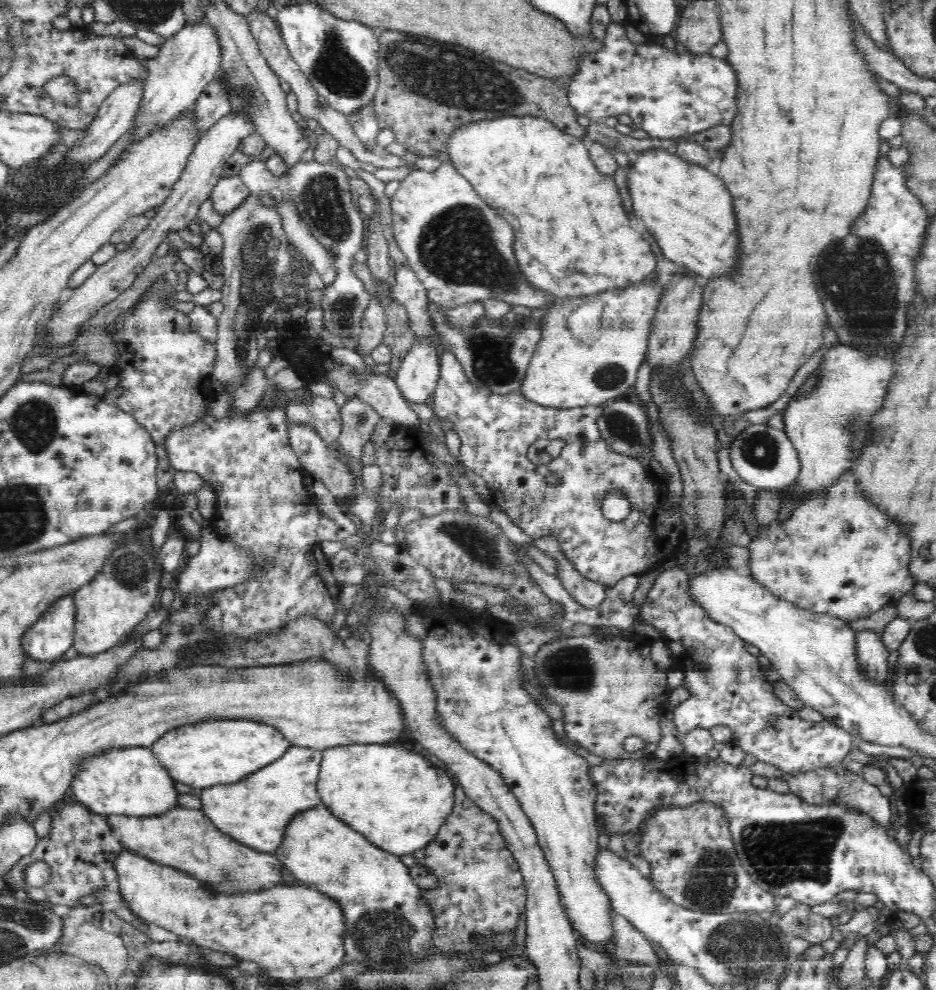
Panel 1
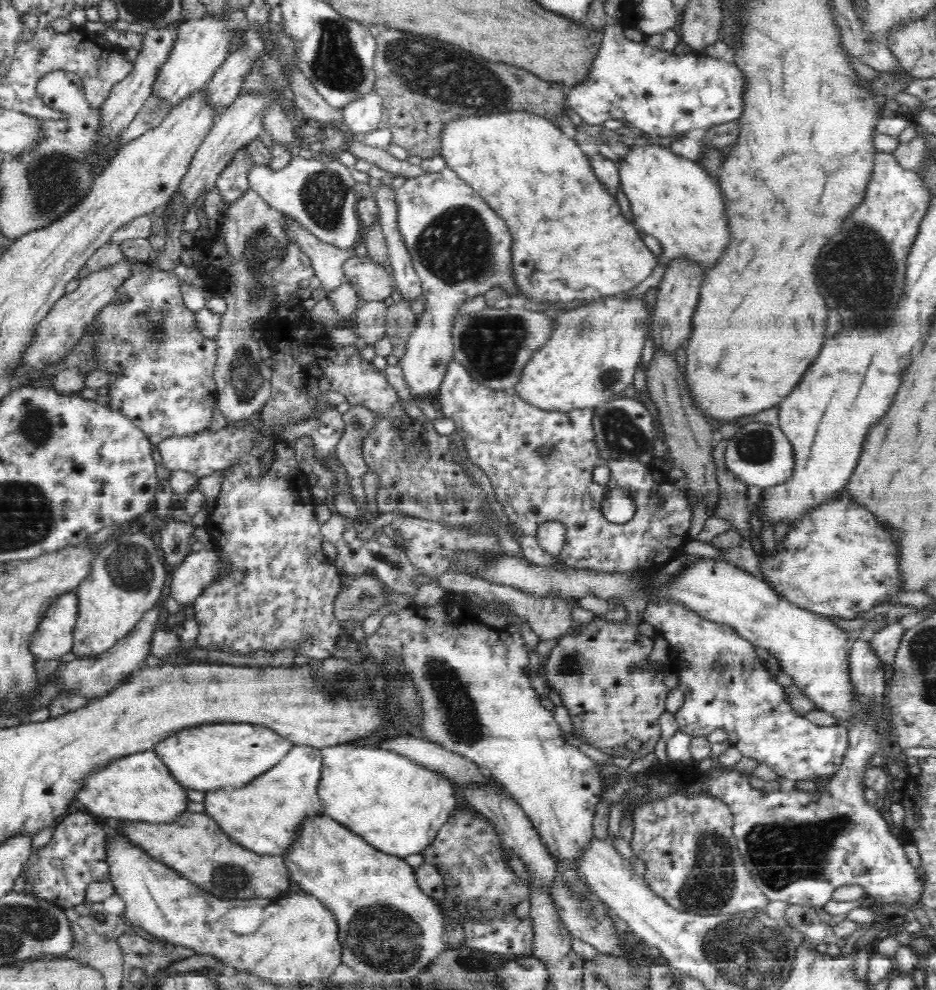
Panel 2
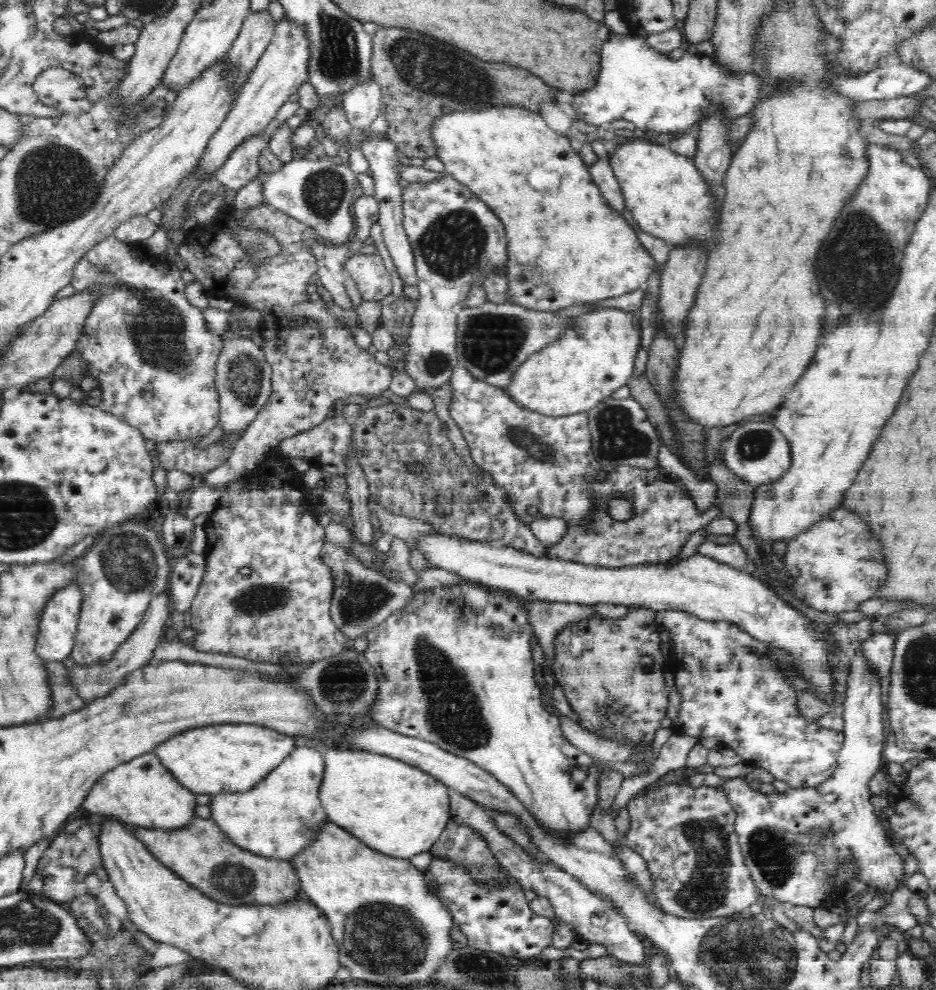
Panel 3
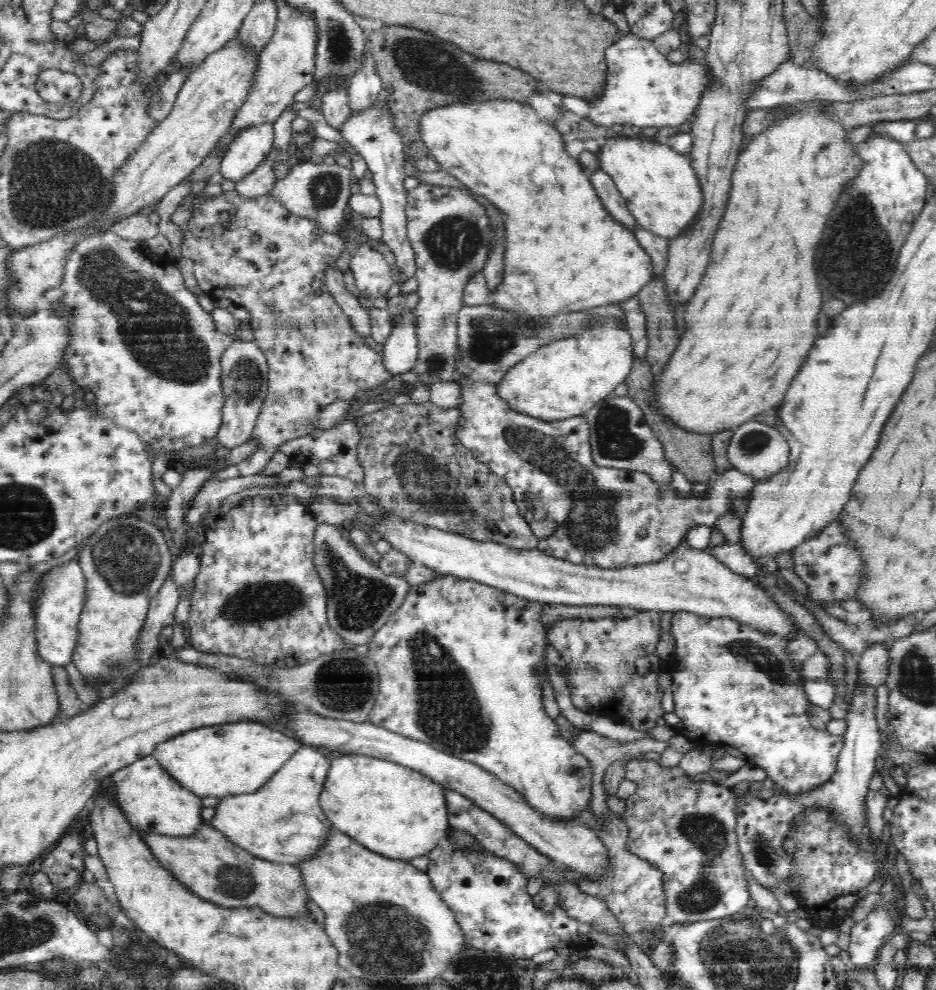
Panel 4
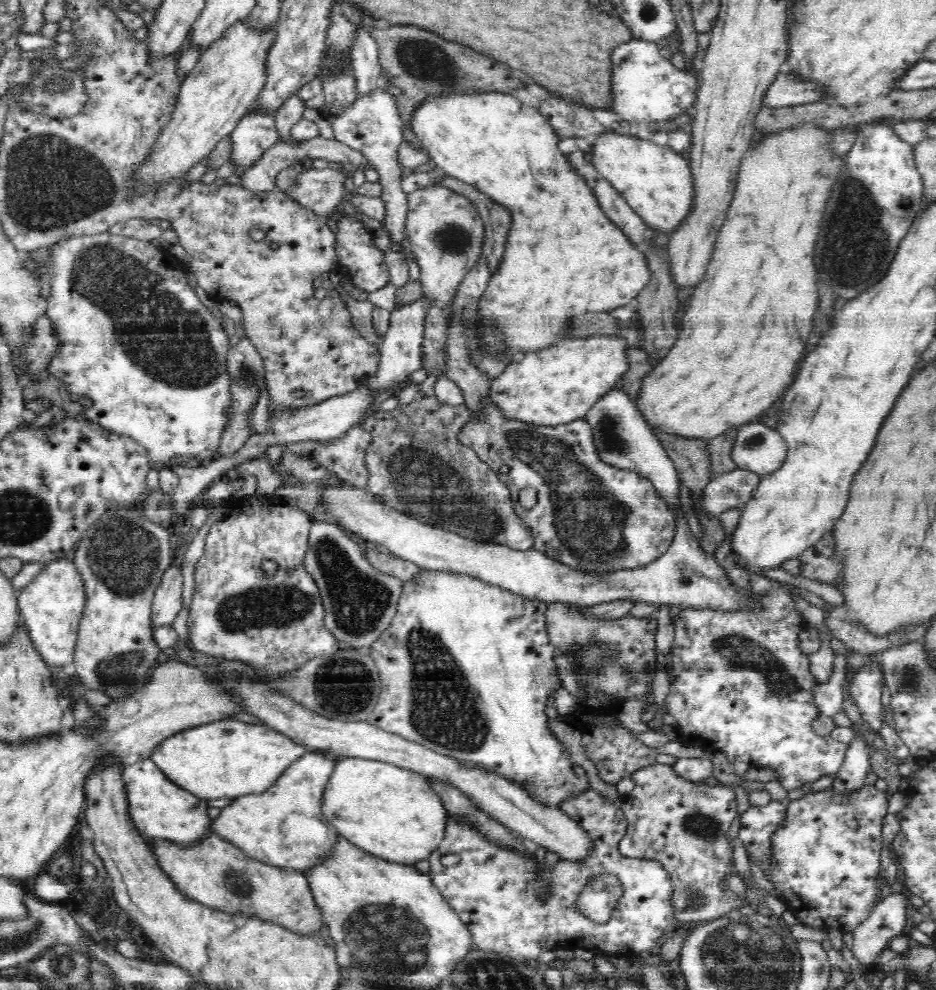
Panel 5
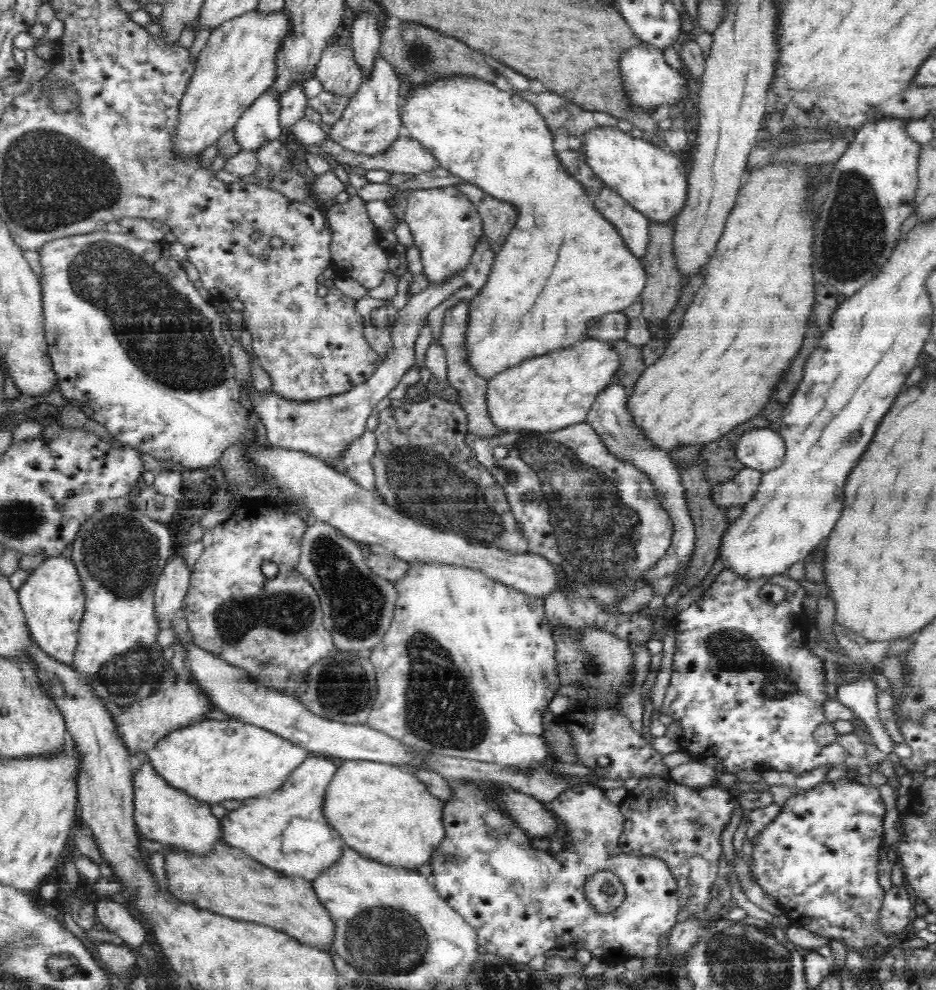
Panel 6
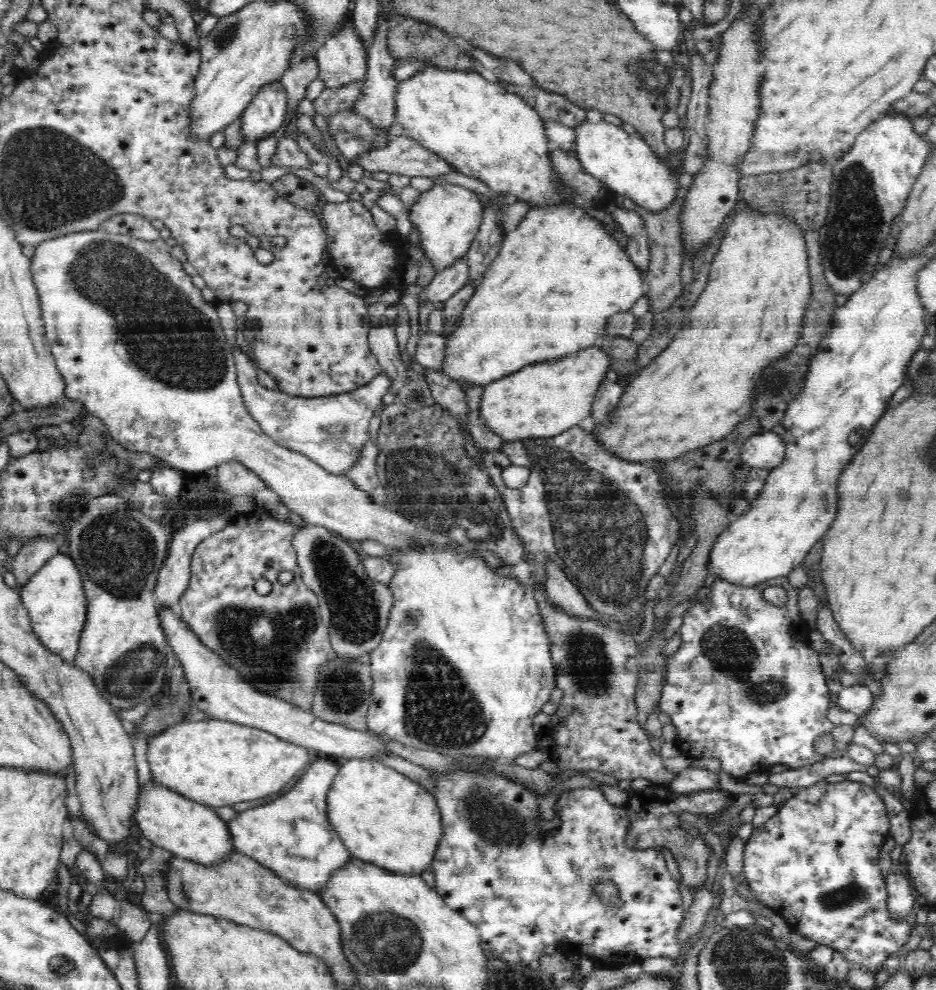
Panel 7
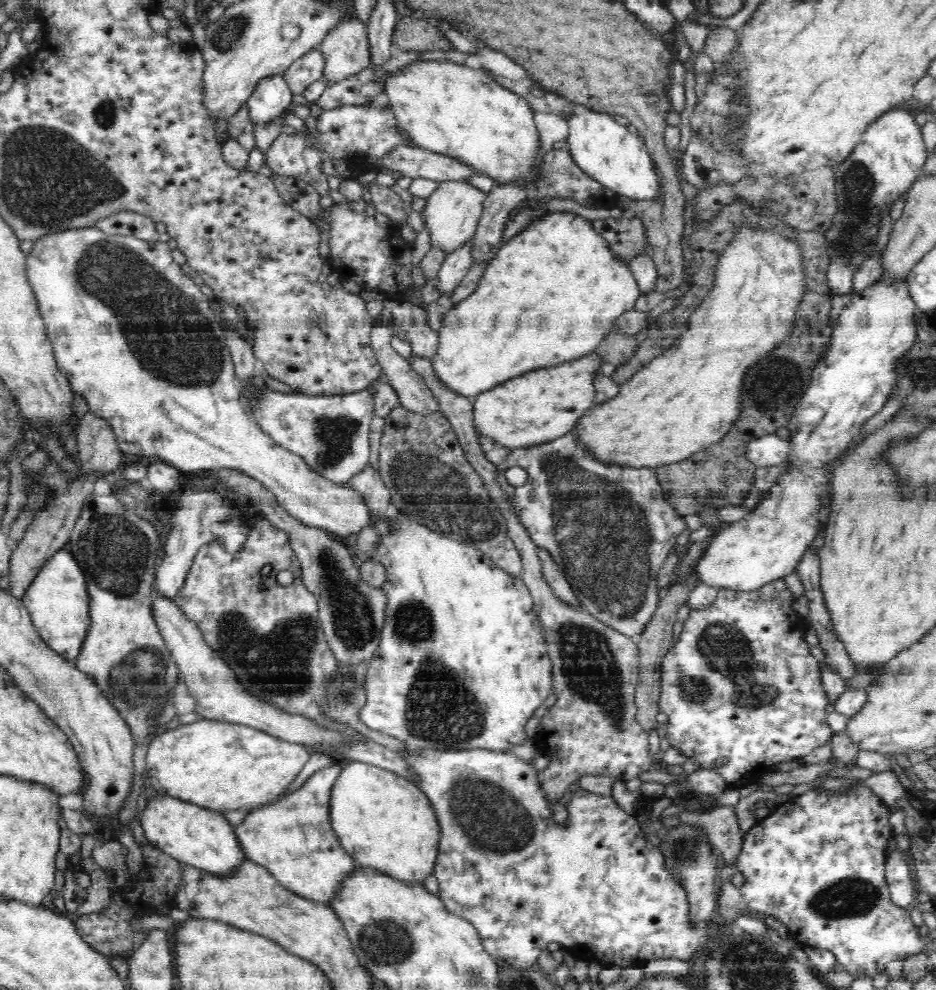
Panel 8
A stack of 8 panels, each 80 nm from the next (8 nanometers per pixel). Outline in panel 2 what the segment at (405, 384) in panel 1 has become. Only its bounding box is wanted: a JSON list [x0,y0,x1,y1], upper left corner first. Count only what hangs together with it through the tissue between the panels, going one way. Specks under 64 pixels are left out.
[396,166,523,399]

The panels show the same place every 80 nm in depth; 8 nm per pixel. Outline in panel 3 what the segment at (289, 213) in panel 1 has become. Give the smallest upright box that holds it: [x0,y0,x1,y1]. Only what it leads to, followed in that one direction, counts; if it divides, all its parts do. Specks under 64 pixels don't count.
[310,240,354,310]

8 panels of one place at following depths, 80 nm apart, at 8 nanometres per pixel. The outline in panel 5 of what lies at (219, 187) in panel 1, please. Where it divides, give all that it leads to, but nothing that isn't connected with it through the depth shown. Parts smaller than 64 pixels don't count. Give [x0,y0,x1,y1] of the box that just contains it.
[230,114,280,170]

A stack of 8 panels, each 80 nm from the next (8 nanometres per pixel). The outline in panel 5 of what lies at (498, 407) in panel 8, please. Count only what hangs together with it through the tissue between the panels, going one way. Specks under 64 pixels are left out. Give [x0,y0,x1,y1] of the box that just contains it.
[490,333,631,426]

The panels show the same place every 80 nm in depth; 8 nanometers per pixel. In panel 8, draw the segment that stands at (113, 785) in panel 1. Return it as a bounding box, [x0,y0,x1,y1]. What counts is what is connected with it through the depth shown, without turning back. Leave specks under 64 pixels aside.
[139,792,247,877]

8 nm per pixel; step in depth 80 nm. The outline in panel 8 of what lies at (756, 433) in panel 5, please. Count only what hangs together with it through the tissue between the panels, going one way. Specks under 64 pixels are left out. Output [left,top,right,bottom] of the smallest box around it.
[745,434,790,467]

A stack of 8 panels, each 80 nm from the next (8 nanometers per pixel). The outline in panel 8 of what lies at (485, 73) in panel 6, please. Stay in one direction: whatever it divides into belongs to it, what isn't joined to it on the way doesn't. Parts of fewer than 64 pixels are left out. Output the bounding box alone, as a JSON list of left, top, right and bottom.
[392,17,450,50]

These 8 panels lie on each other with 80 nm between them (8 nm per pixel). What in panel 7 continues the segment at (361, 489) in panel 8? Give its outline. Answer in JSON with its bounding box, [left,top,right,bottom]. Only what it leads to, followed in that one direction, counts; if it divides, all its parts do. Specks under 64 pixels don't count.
[344,439,388,505]

